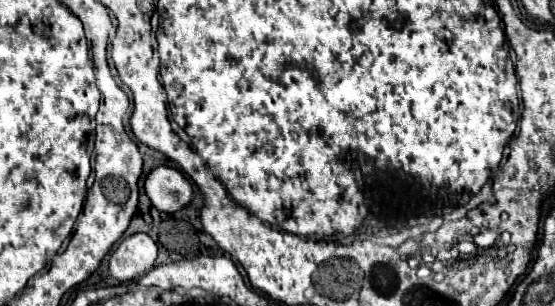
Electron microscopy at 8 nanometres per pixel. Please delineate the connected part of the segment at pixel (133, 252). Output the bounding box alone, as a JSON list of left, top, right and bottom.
[110,234,158,282]

